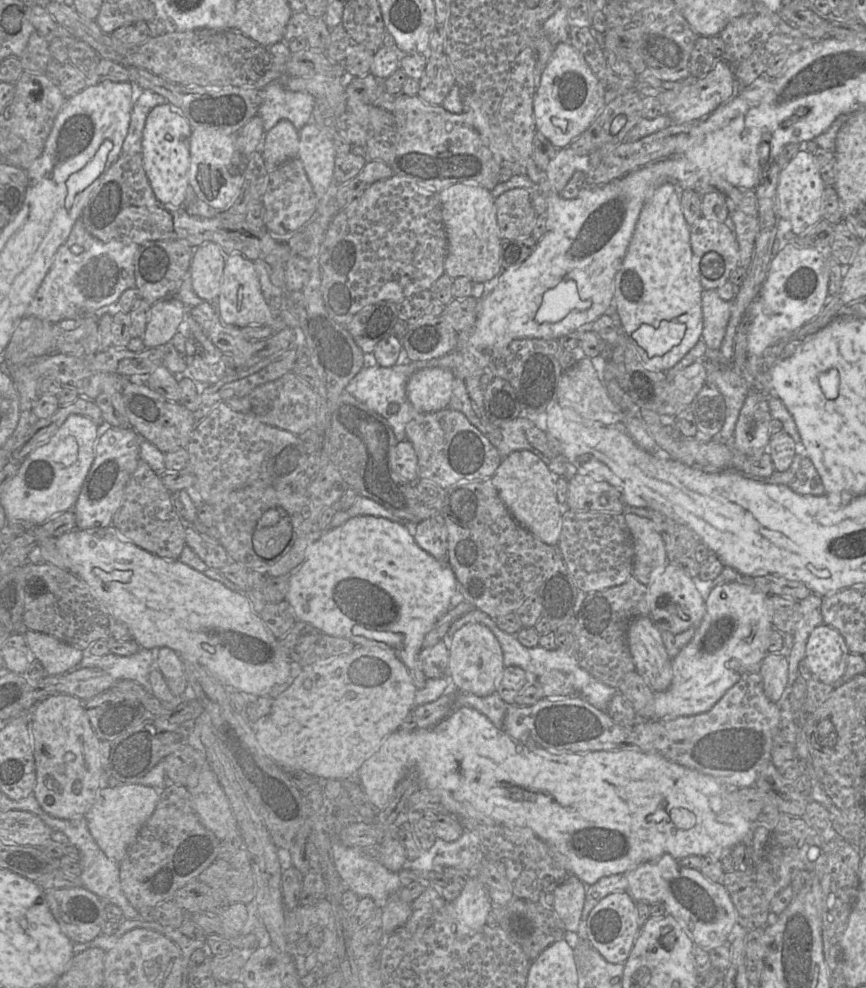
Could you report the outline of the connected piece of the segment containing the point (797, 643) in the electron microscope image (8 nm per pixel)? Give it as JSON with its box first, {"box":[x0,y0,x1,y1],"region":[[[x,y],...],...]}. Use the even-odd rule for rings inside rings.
{"box":[785,593,823,702],"region":[[[811,593],[806,598],[799,601],[799,620],[795,626],[795,630],[793,634],[793,646],[790,654],[788,655],[788,682],[787,687],[785,689],[785,694],[789,694],[789,702],[790,702],[790,693],[792,691],[792,687],[799,677],[798,666],[802,659],[805,658],[806,644],[810,633],[813,631],[815,627],[820,624],[823,624],[823,618],[821,613],[821,604],[822,604],[821,596]]]}

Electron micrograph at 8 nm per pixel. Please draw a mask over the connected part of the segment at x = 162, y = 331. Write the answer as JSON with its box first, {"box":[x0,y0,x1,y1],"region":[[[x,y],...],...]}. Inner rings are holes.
{"box":[142,298,187,348],"region":[[[169,298],[151,305],[142,341],[146,348],[171,342],[186,318],[187,306],[178,298]]]}

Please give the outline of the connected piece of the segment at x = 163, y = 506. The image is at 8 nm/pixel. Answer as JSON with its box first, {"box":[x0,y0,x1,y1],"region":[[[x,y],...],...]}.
{"box":[111,458,192,559],"region":[[[140,458],[125,486],[111,526],[115,527],[123,538],[152,554],[166,559],[179,559],[186,545],[185,528],[192,524],[180,518],[171,500],[171,493],[164,486],[161,476]]]}

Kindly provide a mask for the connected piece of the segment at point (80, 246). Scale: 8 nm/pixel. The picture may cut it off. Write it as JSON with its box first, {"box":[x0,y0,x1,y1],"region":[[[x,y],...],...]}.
{"box":[26,219,138,323],"region":[[[78,219],[67,240],[58,248],[52,265],[26,310],[26,316],[34,316],[51,323],[95,314],[102,307],[116,304],[122,293],[135,287],[134,257],[138,244],[117,241],[103,242],[92,236],[82,219]]]}

